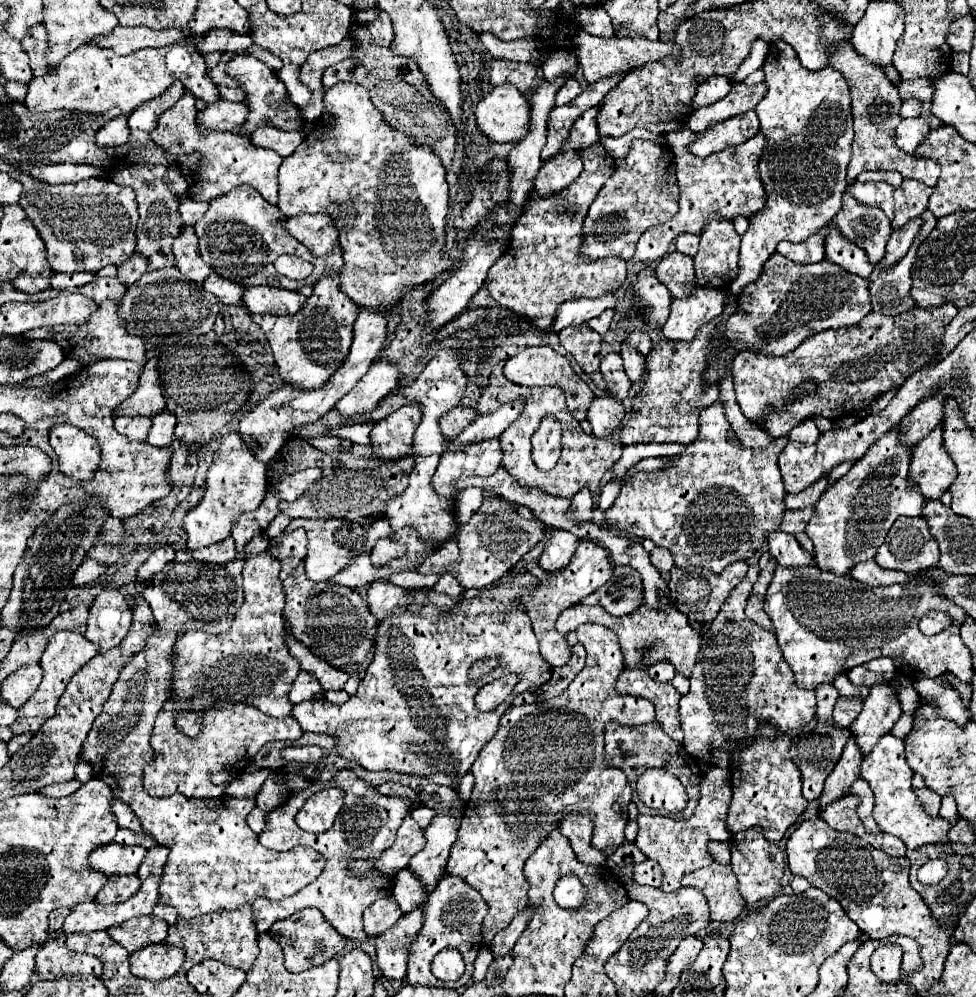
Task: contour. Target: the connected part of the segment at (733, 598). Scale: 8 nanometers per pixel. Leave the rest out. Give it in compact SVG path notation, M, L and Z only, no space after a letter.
M749 566L747 576L731 590L731 596L725 600L709 632L703 636L693 674L689 678L691 688L685 696L681 696L681 702L679 702L679 718L681 718L681 728L685 732L683 748L687 750L689 756L705 758L709 764L717 764L723 768L729 764L731 750L753 738L759 720L771 720L781 732L787 732L807 724L815 716L815 692L799 688L795 684L793 672L781 654L775 634L759 628L753 620L747 620L743 612L747 596L751 594L751 588L757 576L759 576L759 568Z

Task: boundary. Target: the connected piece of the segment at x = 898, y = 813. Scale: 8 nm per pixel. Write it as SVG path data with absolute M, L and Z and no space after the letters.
M893 734L883 736L883 740L879 740L875 744L875 748L863 758L861 778L865 778L869 782L873 794L875 794L873 818L885 834L893 834L899 840L903 840L903 844L909 850L919 850L921 846L927 846L927 844L943 844L943 840L945 840L949 828L953 828L953 824L949 820L943 820L941 816L931 818L925 812L923 804L919 802L911 784L913 770L909 768L907 760L905 760L903 740L895 738Z

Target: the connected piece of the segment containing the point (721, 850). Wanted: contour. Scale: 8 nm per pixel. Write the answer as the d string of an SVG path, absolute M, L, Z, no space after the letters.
M709 844L709 850L711 850L715 861L721 862L721 864L729 864L731 862L729 844Z

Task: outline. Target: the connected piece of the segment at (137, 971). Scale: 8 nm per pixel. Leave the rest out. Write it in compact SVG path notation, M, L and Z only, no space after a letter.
M165 942L149 944L147 948L139 948L139 952L133 952L131 972L145 980L163 980L173 976L185 960L185 952L179 946L171 946Z

